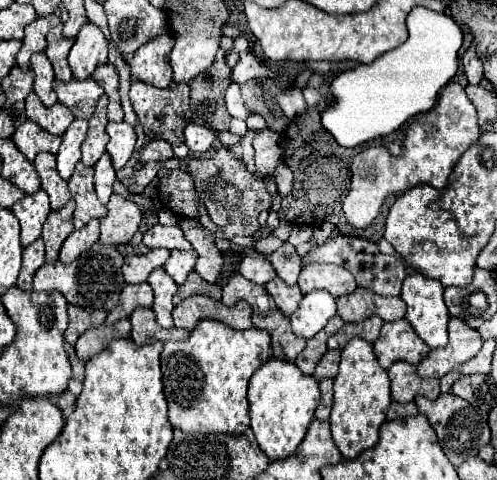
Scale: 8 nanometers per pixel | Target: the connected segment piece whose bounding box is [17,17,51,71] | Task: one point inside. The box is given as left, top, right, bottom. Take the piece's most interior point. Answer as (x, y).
(34, 41)

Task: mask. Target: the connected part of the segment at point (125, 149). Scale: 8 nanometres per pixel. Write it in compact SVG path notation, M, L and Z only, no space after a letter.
M121 121L121 123L107 123L107 135L109 135L107 153L111 155L113 167L119 171L119 169L123 169L123 165L129 161L129 157L133 153L135 131L131 125Z

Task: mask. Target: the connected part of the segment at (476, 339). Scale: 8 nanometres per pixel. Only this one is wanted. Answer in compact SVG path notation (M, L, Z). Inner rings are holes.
M457 317L449 319L449 343L441 349L431 349L429 355L417 365L421 377L441 379L457 365L473 359L481 351L481 335Z

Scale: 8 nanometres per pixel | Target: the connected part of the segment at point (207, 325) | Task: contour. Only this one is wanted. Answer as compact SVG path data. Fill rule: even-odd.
M211 319L201 321L187 341L167 341L161 353L161 371L171 425L183 433L241 435L249 427L249 379L269 359L271 337L267 331L255 327L235 331Z

